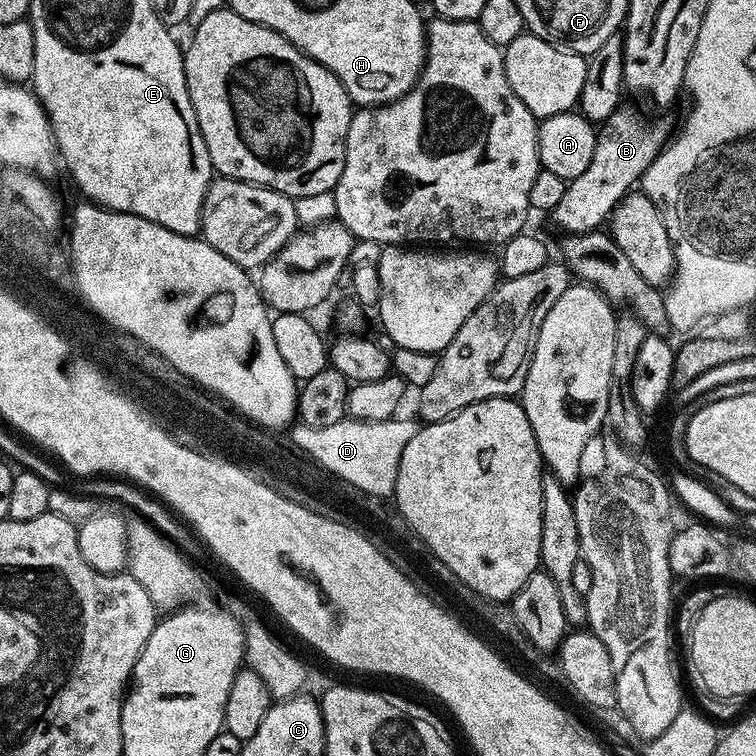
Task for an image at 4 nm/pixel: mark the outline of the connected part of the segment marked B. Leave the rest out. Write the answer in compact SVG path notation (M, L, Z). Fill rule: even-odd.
M621 106L610 118L599 125L594 146L594 159L585 172L578 178L568 181L566 194L554 206L550 214L561 233L579 234L595 232L611 217L612 212L620 204L620 199L627 196L641 183L644 171L654 162L654 158L669 143L670 131L664 120L656 120L647 124L632 108Z

